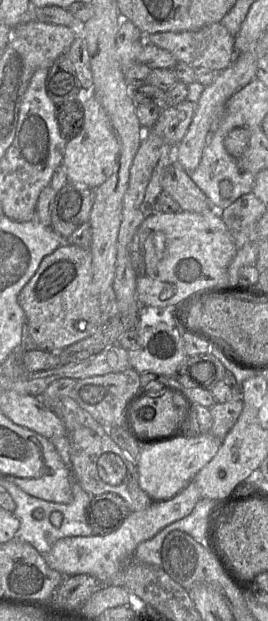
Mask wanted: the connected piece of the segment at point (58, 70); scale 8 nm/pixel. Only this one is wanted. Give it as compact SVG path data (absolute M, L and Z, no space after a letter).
M66 53L60 55L49 68L46 92L55 105L63 104L77 97L81 84Z

